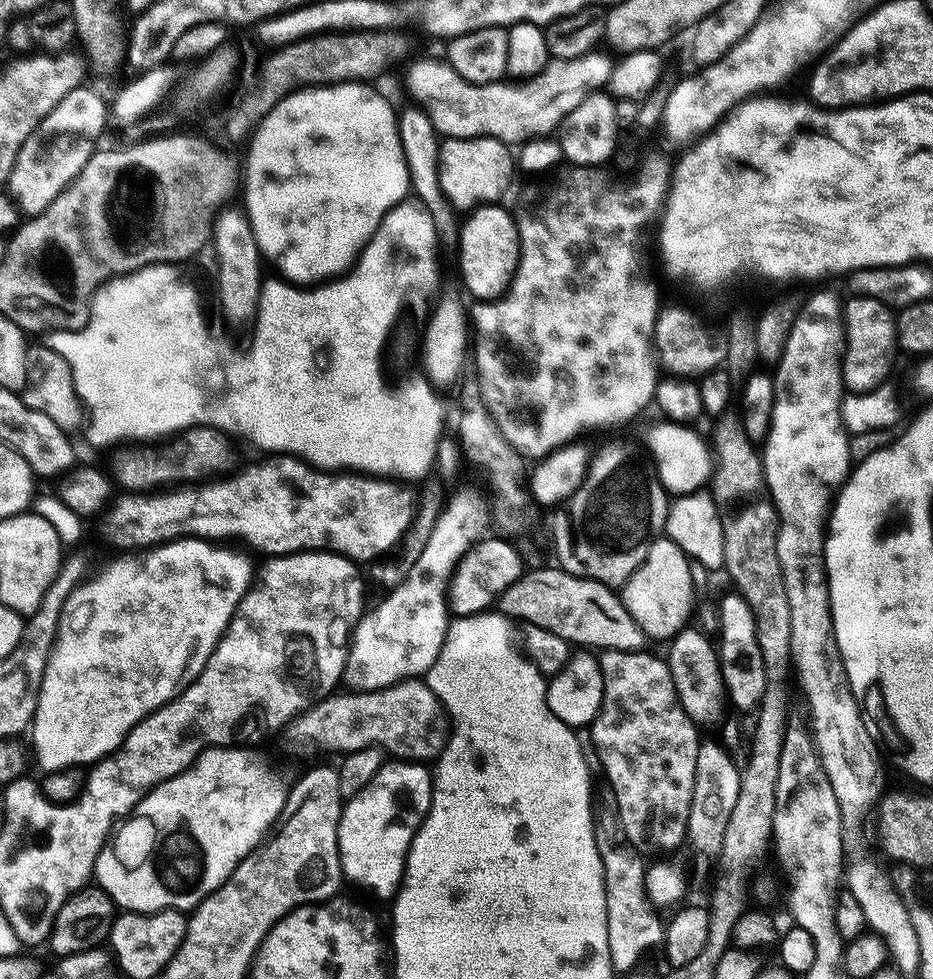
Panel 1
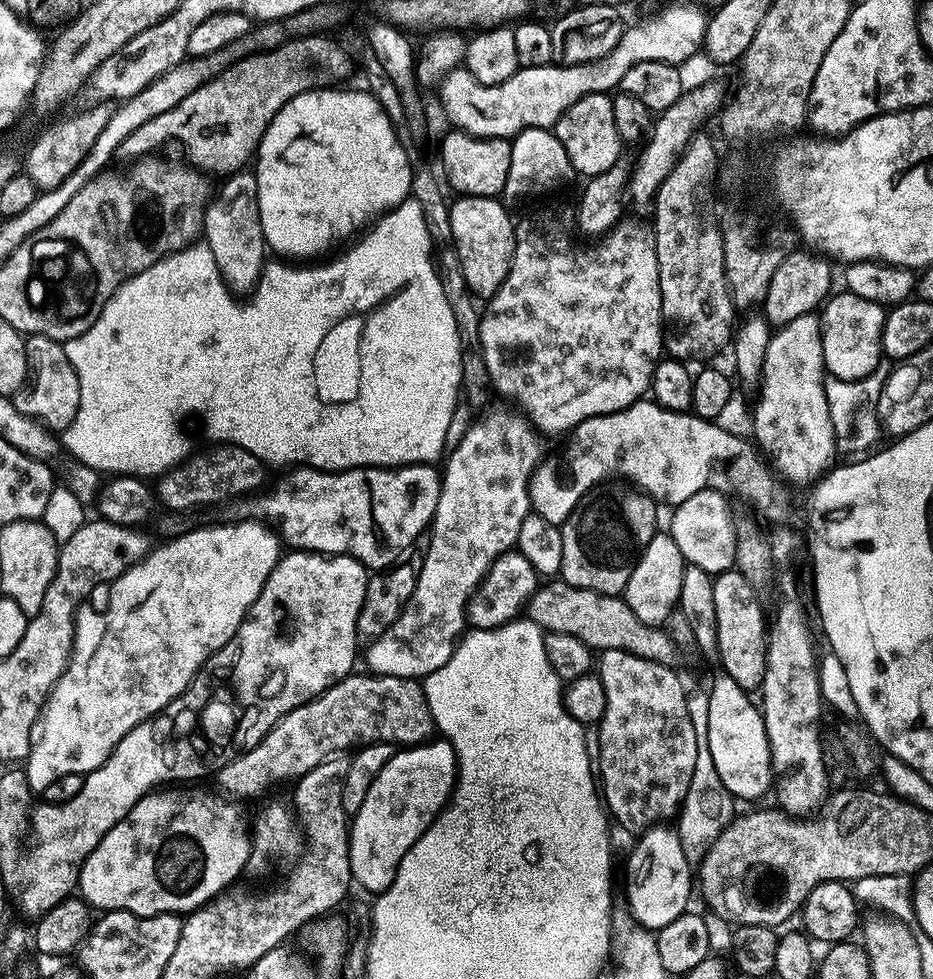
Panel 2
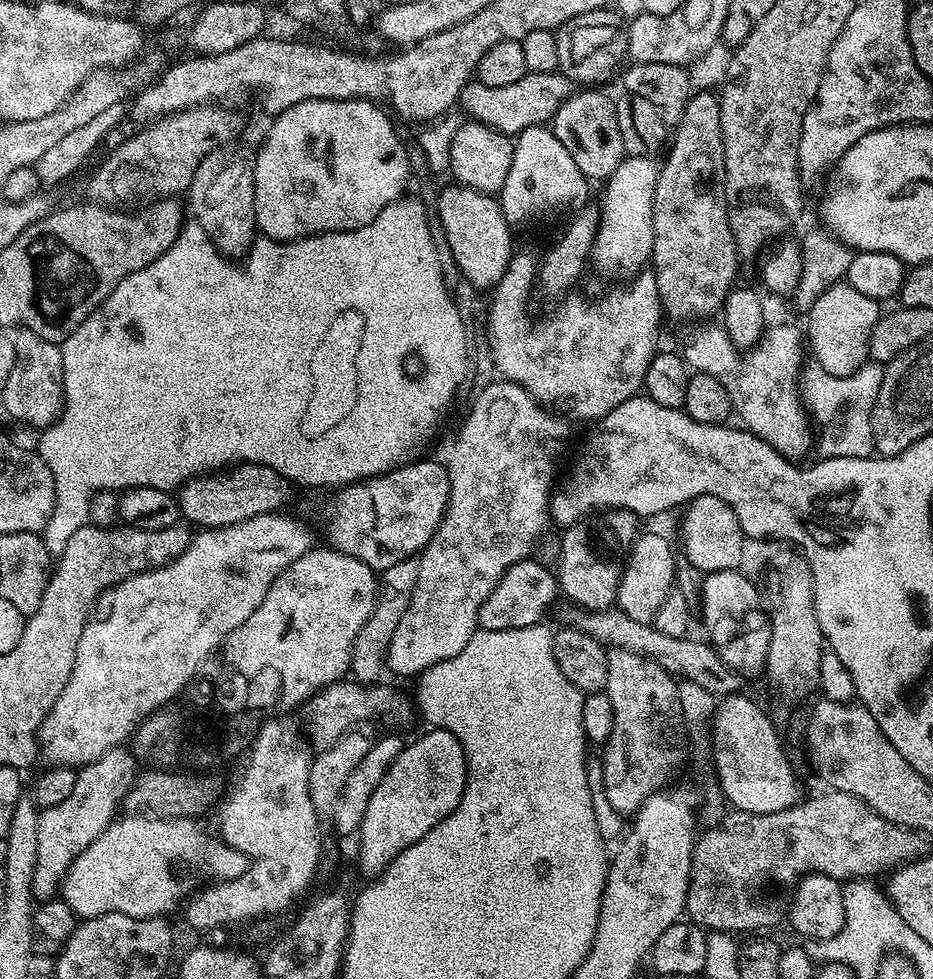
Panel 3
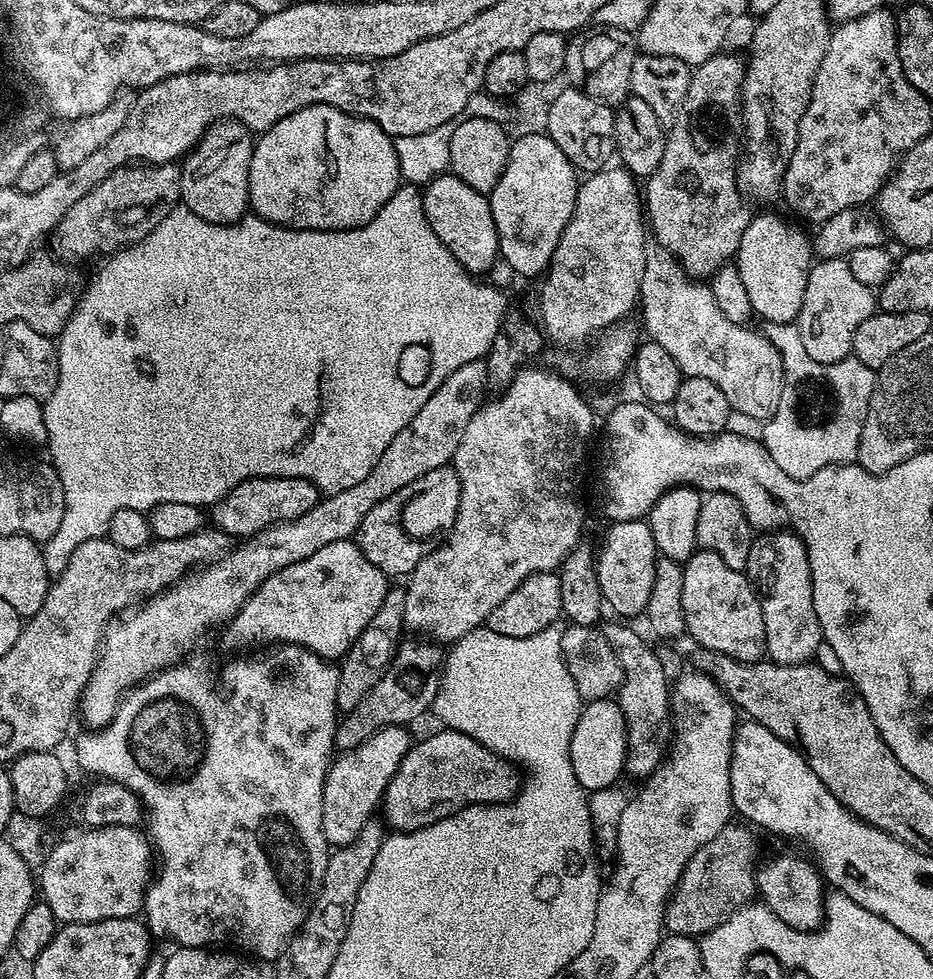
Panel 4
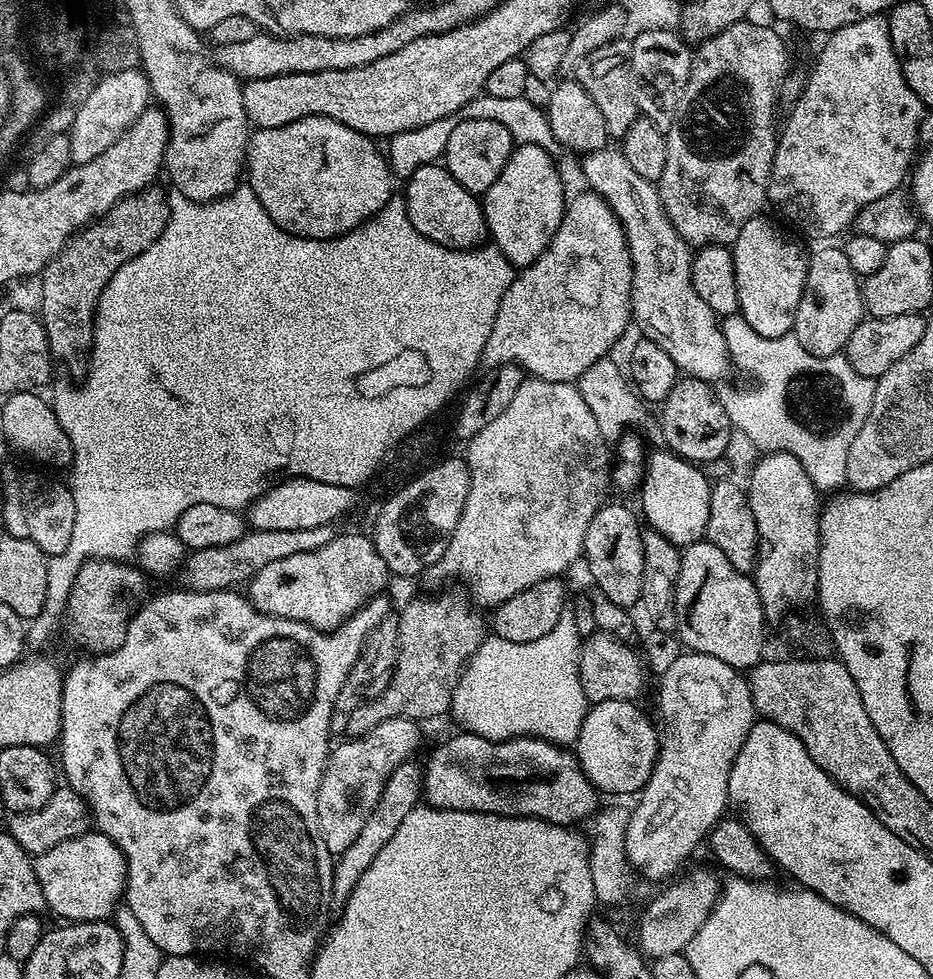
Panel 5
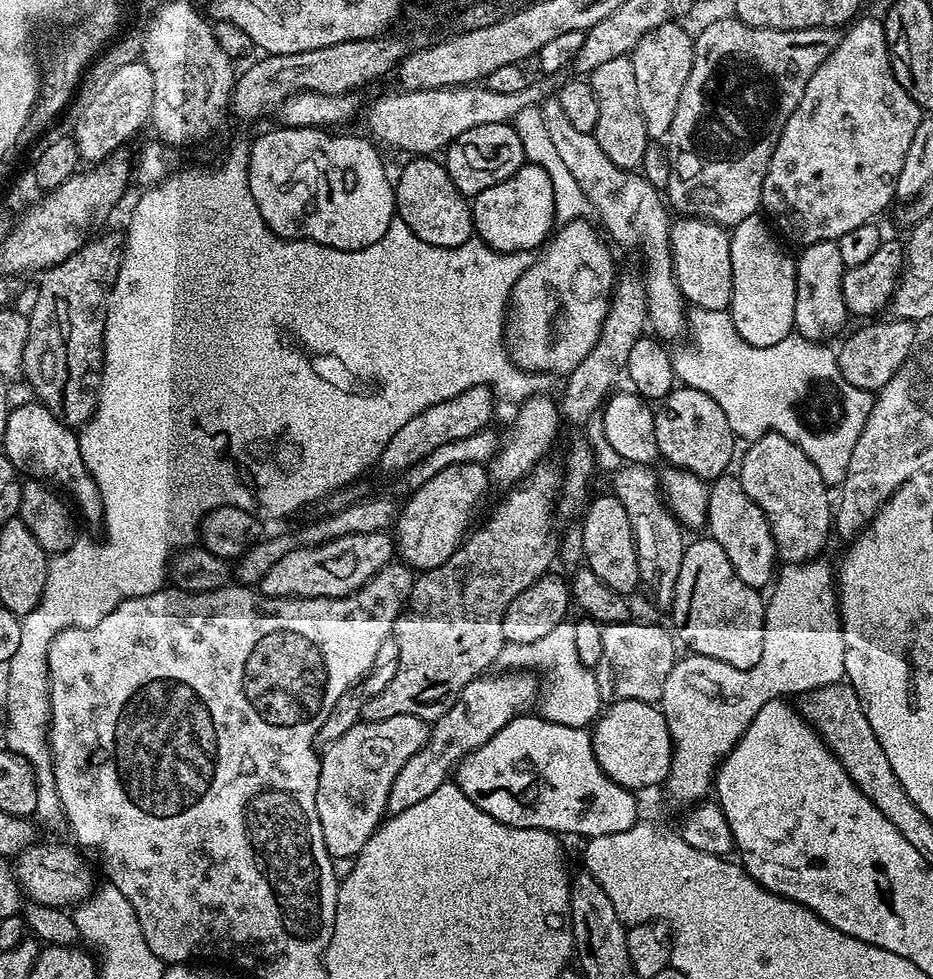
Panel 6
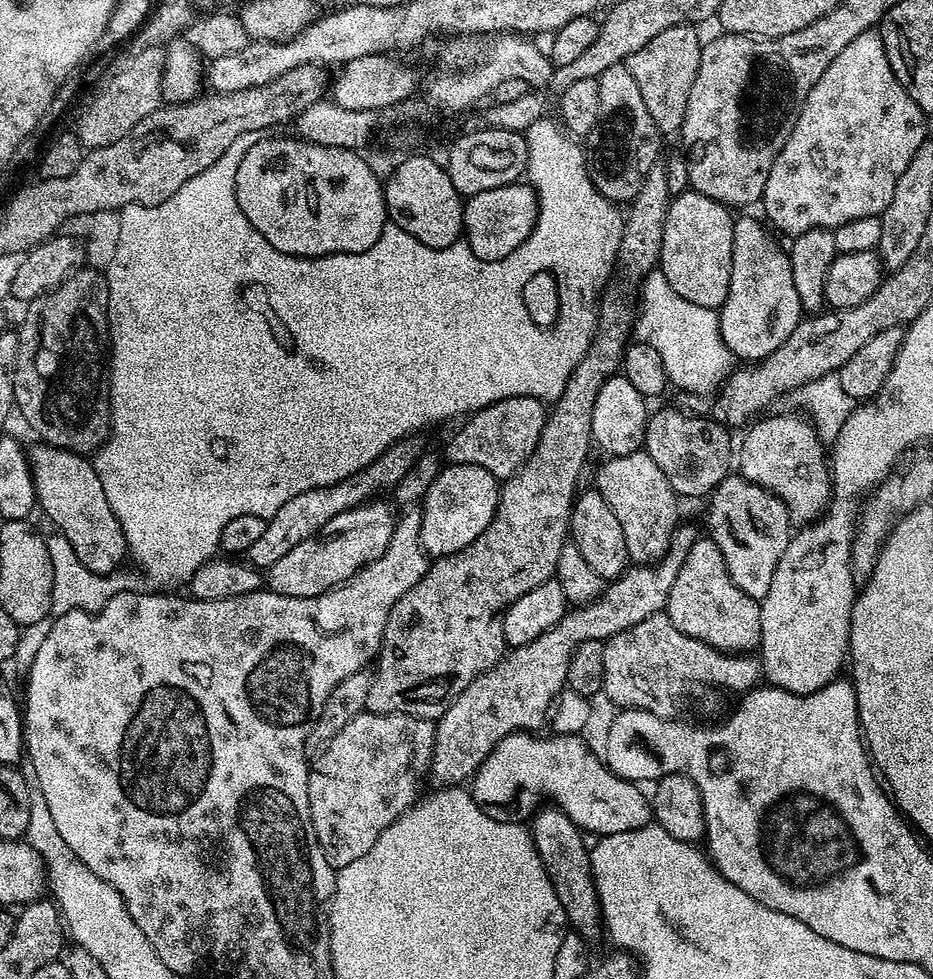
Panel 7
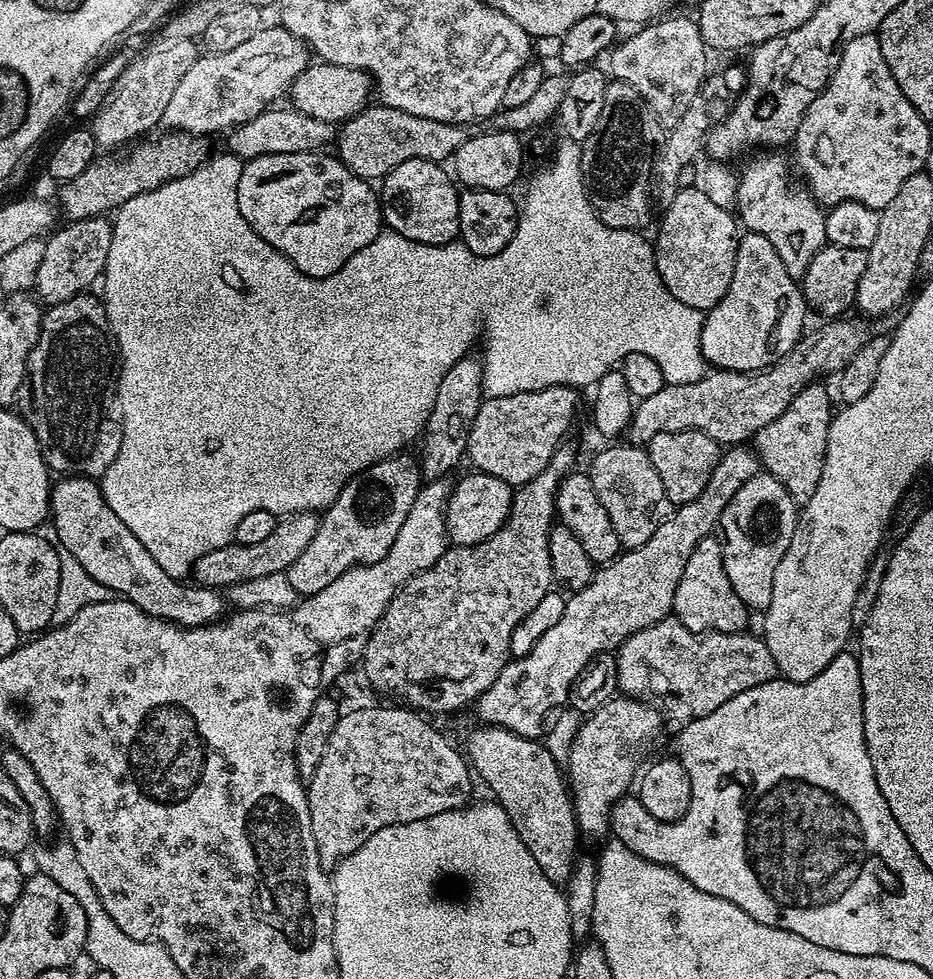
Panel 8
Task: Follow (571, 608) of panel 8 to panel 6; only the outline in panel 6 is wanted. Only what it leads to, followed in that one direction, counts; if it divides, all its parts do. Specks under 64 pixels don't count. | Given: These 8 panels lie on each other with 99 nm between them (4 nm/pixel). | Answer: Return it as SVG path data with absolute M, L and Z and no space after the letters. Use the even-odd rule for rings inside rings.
M481 674L458 694L454 706L442 714L431 725L428 740L398 770L398 778L394 778L394 786L390 786L390 798L388 799L388 812L395 814L402 810L410 810L422 798L434 794L434 790L445 787L450 777L455 773L456 767L460 765L460 759L478 746L486 746L502 726L506 726L515 716L527 713L528 708L534 704L534 688L532 692L531 675L528 674L504 674L504 677L492 676L493 674Z

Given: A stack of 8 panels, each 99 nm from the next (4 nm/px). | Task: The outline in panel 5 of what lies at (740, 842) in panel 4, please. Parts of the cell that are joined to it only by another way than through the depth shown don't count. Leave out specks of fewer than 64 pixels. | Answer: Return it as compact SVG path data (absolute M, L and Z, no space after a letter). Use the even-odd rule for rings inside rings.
M700 868L697 872L690 873L689 876L683 876L681 875L679 879L672 882L677 882L677 884L669 883L664 886L669 886L669 888L662 889L645 906L644 913L640 916L635 943L645 957L655 958L675 952L684 952L689 942L698 934L698 930L702 930L702 922L706 922L706 918L710 918L716 901L720 899L722 884L719 879L716 881L714 873Z

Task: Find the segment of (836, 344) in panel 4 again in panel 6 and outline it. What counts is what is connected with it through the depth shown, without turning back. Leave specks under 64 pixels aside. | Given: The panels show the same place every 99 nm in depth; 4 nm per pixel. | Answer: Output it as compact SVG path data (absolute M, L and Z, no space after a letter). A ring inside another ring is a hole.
M835 240L805 244L799 249L796 261L796 293L794 294L794 328L807 340L827 341L844 323L850 320L842 298L842 278L845 266Z

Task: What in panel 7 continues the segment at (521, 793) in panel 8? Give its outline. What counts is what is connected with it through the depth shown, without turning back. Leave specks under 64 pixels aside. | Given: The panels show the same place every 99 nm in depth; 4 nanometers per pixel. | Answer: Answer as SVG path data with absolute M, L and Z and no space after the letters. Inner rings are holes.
M548 806L545 812L537 811L530 821L530 831L534 846L542 858L542 866L554 886L554 894L558 894L558 902L562 902L565 921L570 925L571 931L577 932L589 942L595 941L595 936L602 932L602 911L592 873L592 854L589 845L584 845L585 833L566 813L555 806Z

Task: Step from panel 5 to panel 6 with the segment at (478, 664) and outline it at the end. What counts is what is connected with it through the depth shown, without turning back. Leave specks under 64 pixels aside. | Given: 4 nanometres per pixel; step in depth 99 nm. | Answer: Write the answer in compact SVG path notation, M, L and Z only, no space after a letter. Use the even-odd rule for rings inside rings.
M564 619L561 624L554 626L554 630L550 630L550 634L538 638L538 642L505 643L498 664L504 670L541 668L544 671L544 689L538 692L538 712L550 722L571 728L588 728L602 711L600 681L595 671L582 666L578 659L578 650L574 647L574 623L571 619Z

